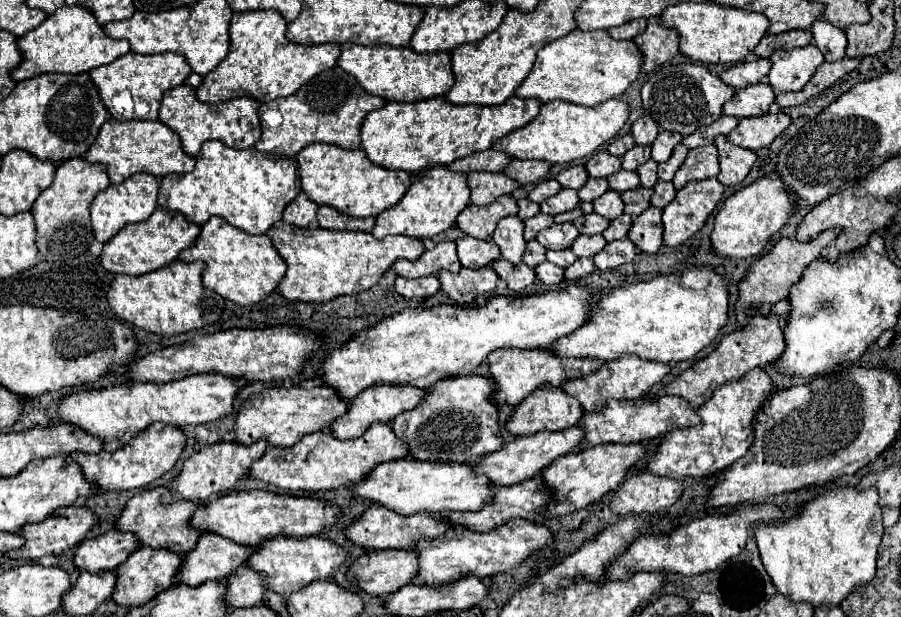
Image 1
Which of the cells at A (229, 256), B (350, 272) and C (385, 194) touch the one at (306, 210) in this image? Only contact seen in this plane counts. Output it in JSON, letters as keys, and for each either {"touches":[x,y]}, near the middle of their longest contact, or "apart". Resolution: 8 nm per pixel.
{"A":"apart","B":{"touches":[297,225]},"C":{"touches":[308,198]}}

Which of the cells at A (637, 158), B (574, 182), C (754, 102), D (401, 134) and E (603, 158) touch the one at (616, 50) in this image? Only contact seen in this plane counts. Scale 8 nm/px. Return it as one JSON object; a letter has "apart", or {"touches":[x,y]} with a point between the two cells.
{"A":"apart","B":"apart","C":"apart","D":{"touches":[527,98]},"E":"apart"}

